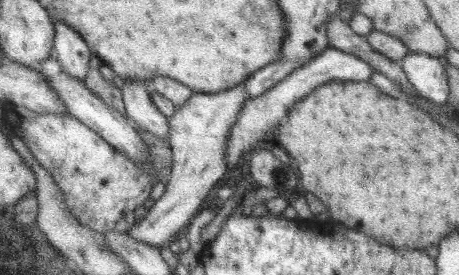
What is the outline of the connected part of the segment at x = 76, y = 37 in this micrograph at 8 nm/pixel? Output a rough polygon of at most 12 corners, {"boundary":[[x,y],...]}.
{"boundary":[[56,20],[55,55],[85,82],[92,56],[69,23]]}

